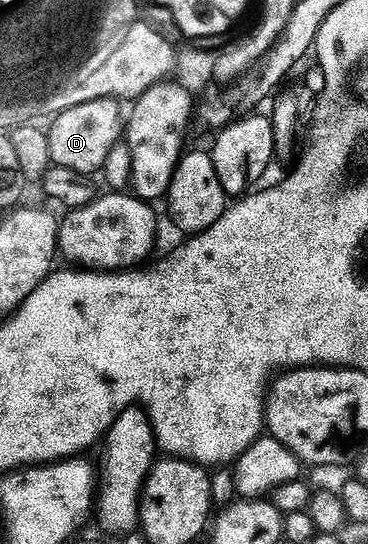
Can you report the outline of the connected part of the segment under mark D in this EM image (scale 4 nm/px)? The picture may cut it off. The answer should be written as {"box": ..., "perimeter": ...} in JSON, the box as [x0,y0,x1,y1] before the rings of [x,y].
{"box":[48,100,124,175],"perimeter":[[[83,100],[82,105],[60,113],[48,125],[50,138],[50,160],[61,169],[71,169],[87,175],[94,175],[106,164],[112,147],[106,149],[108,143],[119,144],[124,133],[123,106],[117,100],[92,101]]]}

